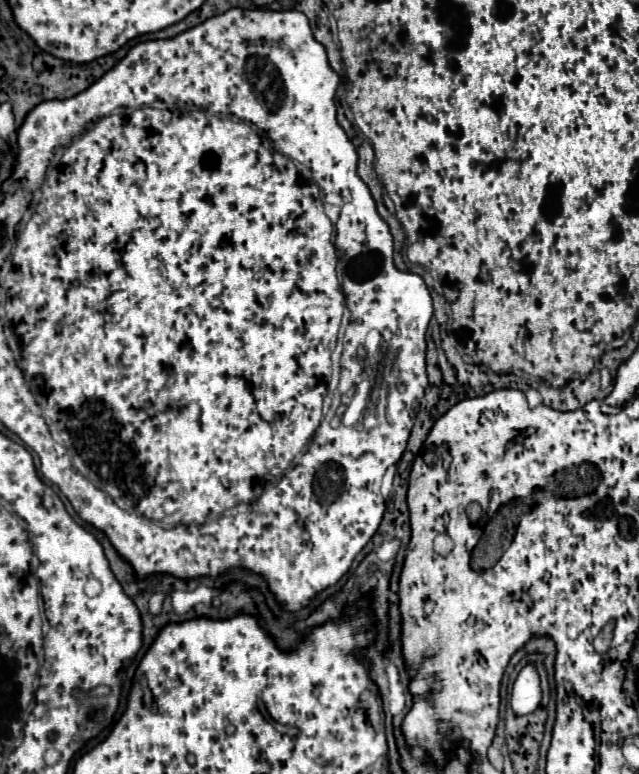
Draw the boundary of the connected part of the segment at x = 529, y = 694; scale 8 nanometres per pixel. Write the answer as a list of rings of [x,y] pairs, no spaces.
[[[526,665],[514,683],[510,705],[518,715],[528,715],[540,705],[540,699],[542,693],[540,693],[538,673],[532,665]]]

